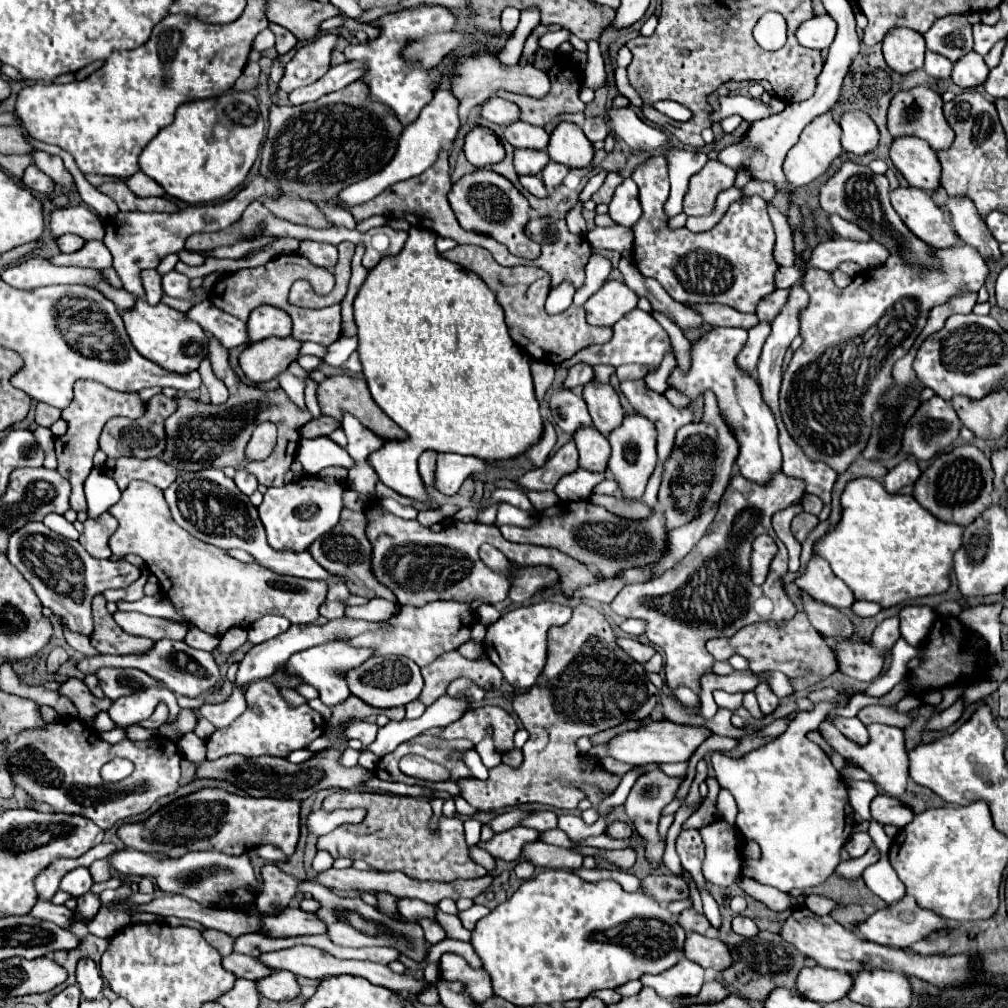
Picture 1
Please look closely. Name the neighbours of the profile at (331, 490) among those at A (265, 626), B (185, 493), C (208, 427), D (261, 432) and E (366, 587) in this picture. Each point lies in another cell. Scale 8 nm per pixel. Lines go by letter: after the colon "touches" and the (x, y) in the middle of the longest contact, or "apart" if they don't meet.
A: apart
B: touches (267, 541)
C: touches (276, 486)
D: apart
E: touches (327, 531)

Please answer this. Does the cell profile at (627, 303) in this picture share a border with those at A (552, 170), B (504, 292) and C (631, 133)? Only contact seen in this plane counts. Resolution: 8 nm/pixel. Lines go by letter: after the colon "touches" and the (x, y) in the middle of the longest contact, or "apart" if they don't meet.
A: apart
B: touches (591, 323)
C: apart

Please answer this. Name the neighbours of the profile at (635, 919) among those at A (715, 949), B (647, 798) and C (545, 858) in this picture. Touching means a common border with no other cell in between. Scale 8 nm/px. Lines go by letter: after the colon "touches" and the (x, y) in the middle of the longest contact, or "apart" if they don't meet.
A: touches (683, 945)
B: apart
C: touches (555, 869)

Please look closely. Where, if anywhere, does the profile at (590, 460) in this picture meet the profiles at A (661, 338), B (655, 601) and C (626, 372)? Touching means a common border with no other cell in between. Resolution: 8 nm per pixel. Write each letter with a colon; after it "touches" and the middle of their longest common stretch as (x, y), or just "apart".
A: apart
B: apart
C: apart

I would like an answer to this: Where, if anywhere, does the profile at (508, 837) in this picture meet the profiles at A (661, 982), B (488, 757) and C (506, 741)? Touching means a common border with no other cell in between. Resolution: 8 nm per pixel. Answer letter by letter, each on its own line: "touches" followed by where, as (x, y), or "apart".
A: apart
B: apart
C: apart

